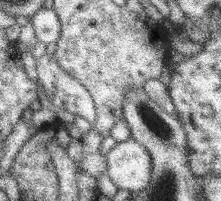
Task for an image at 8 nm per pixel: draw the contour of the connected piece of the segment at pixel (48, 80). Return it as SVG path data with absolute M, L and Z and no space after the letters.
M44 53L35 63L37 83L52 106L92 123L95 108L88 92L69 75L62 73L50 54Z

